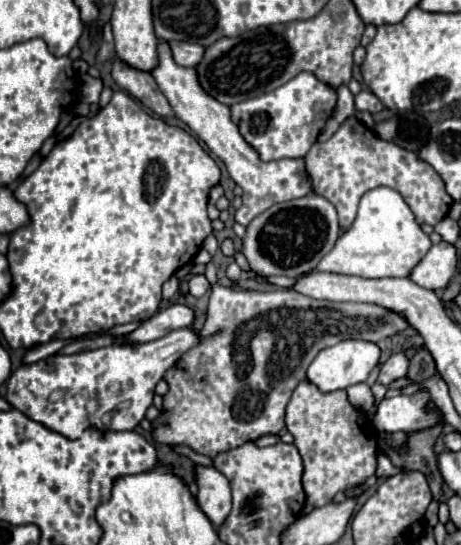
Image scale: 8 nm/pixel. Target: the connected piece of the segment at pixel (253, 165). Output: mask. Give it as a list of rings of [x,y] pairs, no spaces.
[[[159,41],[157,57],[159,57],[159,63],[155,65],[155,69],[151,69],[151,75],[157,81],[161,93],[167,97],[175,115],[181,121],[185,121],[217,157],[221,157],[225,161],[231,179],[239,187],[243,187],[243,205],[235,213],[237,223],[247,225],[253,217],[257,217],[261,211],[269,209],[273,203],[297,199],[297,197],[303,197],[313,191],[309,177],[305,175],[303,159],[279,159],[279,161],[267,161],[267,163],[259,159],[257,151],[253,151],[253,147],[249,147],[249,143],[245,143],[245,139],[241,139],[237,125],[229,119],[229,107],[219,103],[217,99],[213,99],[201,87],[197,71],[193,67],[189,69],[189,67],[181,67],[175,63],[167,41]]]

